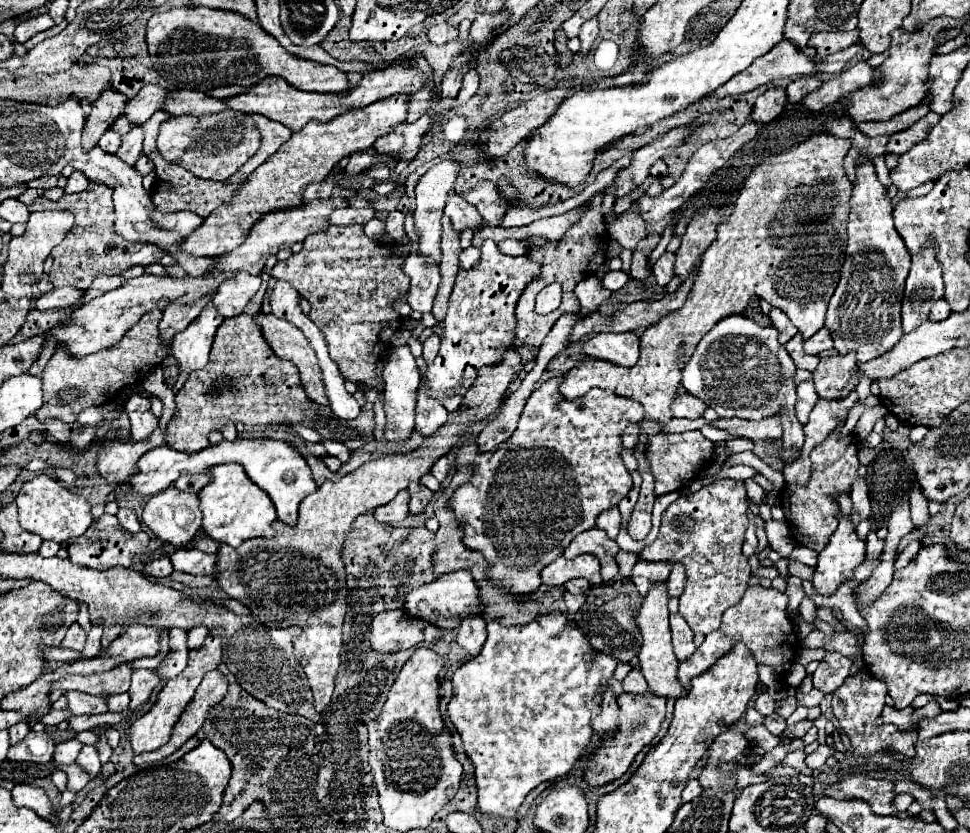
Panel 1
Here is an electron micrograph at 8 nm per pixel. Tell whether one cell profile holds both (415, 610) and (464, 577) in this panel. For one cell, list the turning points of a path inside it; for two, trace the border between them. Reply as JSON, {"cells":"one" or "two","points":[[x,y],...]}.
{"cells":"one","points":[[414,609],[414,599]]}

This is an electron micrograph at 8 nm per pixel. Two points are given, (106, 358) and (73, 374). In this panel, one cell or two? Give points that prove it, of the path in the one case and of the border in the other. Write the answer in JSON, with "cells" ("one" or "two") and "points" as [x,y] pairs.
{"cells":"one","points":[[90,365]]}

